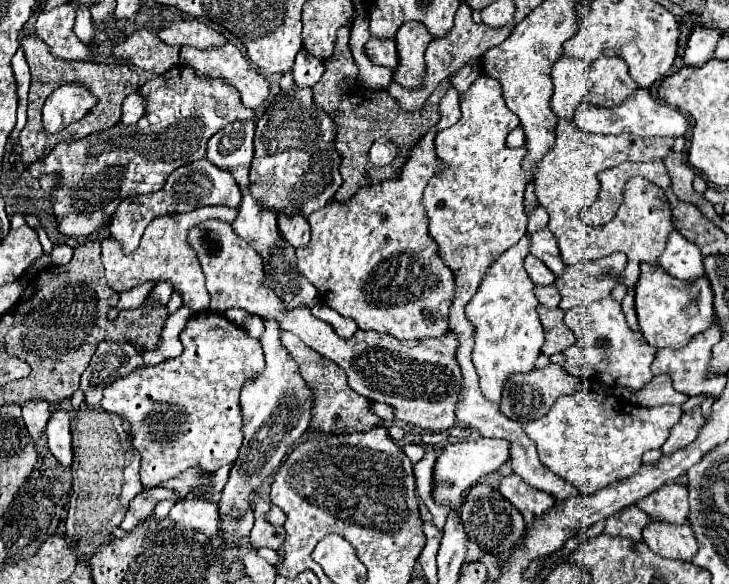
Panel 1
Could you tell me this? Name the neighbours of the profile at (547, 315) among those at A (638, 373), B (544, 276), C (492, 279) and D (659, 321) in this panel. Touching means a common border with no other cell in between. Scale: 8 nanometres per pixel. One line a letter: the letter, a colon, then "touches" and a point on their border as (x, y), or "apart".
A: touches (571, 331)
B: apart
C: touches (542, 327)
D: apart

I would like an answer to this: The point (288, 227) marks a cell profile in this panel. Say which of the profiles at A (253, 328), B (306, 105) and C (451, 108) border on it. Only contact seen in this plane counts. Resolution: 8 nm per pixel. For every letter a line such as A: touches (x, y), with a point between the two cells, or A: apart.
A: apart
B: touches (292, 216)
C: touches (310, 235)

